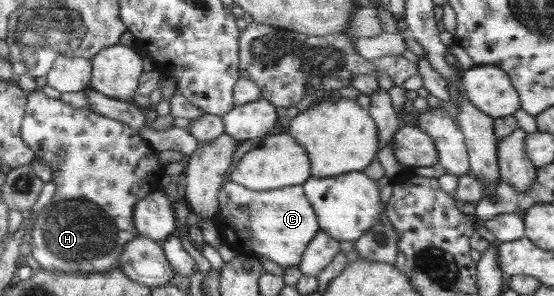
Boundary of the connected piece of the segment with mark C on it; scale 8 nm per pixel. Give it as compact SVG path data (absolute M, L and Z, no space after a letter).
M230 179L223 186L219 197L221 211L216 223L224 241L239 254L253 256L261 261L273 261L283 269L298 267L306 247L321 231L317 214L301 186L287 186L279 191L255 191Z

